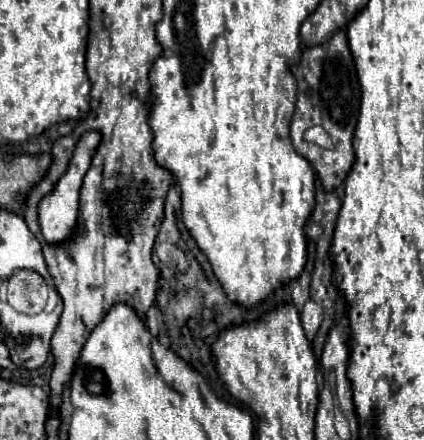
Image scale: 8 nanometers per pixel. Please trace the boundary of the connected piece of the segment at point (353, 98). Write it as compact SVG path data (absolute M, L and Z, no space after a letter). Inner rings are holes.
M339 30L325 44L315 48L305 48L299 64L293 66L293 76L297 80L297 104L291 120L291 142L295 150L313 164L323 184L323 190L335 192L343 184L347 172L355 162L355 152L351 142L359 118L359 100L361 100L357 72L345 32ZM309 126L323 126L325 132L331 136L333 148L325 150L319 146L309 146L303 140L303 134Z

